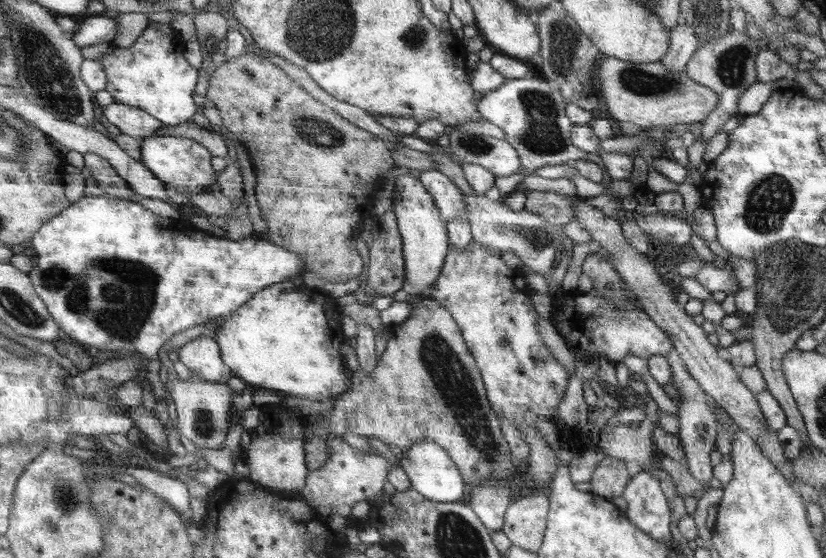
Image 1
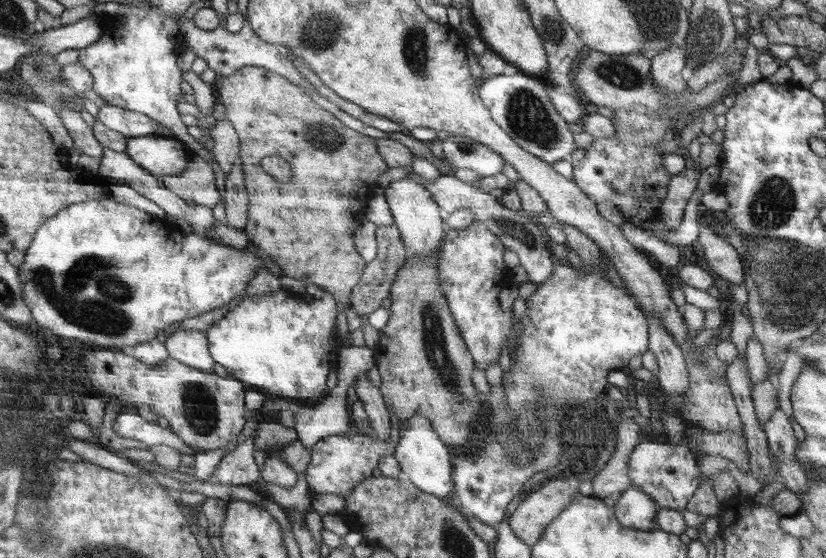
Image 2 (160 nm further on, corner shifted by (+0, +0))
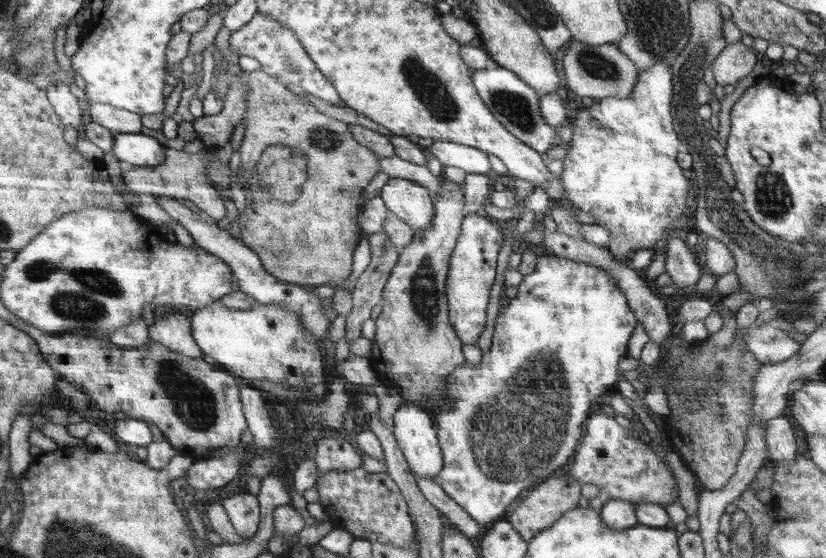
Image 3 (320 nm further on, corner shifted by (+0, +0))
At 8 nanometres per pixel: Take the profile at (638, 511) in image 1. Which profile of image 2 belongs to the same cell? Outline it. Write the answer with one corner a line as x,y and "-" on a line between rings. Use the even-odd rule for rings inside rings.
631,485
621,493
613,509
617,519
626,528
653,531
658,529
655,523
655,512
658,507
660,506
657,506
652,496

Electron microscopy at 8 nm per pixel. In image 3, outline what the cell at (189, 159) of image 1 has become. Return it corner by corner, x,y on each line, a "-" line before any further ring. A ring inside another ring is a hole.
142,132
116,133
111,152
119,162
128,163
135,169
160,164
165,157
165,145

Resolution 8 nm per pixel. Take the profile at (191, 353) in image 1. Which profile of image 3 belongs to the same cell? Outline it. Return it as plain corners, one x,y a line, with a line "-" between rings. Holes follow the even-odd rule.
174,311
160,312
154,324
148,326
150,340
165,345
173,352
190,358
201,358
202,350
193,336
193,322
188,317

